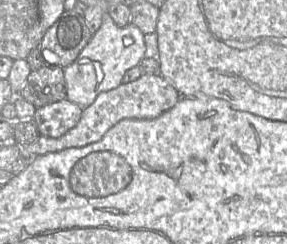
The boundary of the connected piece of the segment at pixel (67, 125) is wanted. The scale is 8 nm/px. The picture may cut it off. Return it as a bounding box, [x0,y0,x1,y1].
[34,98,82,138]

